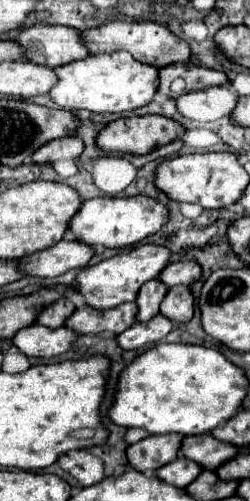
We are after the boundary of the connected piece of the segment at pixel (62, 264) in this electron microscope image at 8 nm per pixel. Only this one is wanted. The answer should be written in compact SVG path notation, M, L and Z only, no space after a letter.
M63 239L49 249L23 257L21 271L25 275L57 277L57 275L67 273L69 269L85 267L93 255L95 255L95 251L89 249L87 245L81 245L81 241Z

